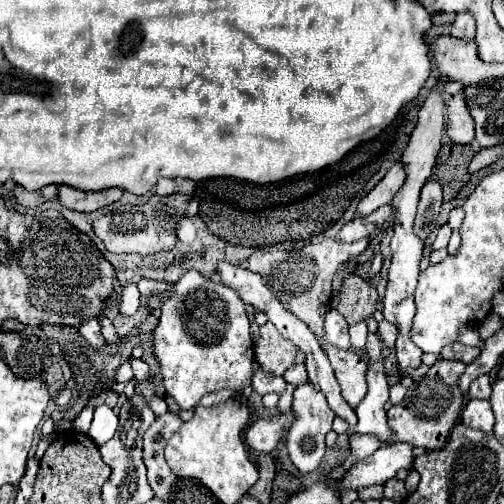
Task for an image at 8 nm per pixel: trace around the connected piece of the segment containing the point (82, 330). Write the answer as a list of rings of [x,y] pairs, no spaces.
[[[85,318],[79,326],[79,334],[95,348],[101,348],[105,346],[105,338],[101,334],[101,326],[99,326],[99,320],[97,318]]]

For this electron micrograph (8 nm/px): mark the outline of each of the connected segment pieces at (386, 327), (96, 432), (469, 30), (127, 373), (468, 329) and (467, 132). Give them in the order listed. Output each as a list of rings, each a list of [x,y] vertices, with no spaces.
[[[379,322],[379,334],[381,334],[381,340],[385,342],[387,348],[393,348],[395,346],[395,340],[397,340],[397,324],[393,322]]]
[[[97,406],[95,408],[95,418],[91,422],[91,428],[89,428],[89,438],[95,442],[95,444],[103,444],[105,440],[109,440],[115,430],[117,430],[117,414],[107,406]]]
[[[467,12],[457,14],[455,22],[451,24],[451,36],[459,38],[459,40],[473,40],[475,38],[475,22],[473,16],[469,16]]]
[[[125,360],[124,363],[118,368],[115,380],[117,382],[129,382],[134,379],[133,370],[131,370],[131,360]]]
[[[476,325],[463,327],[459,332],[458,341],[463,344],[471,344],[480,350],[482,350],[485,345],[485,342],[479,338],[478,326]]]
[[[463,90],[447,102],[447,116],[449,116],[449,126],[447,126],[447,136],[455,144],[471,144],[475,138],[475,128],[473,128],[473,118],[469,116],[469,108],[465,104],[465,94]]]

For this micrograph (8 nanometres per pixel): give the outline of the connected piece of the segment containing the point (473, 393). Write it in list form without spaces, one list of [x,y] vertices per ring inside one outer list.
[[[489,374],[479,376],[477,380],[473,380],[469,396],[471,398],[481,398],[481,400],[487,400],[491,396],[491,378],[489,378]]]

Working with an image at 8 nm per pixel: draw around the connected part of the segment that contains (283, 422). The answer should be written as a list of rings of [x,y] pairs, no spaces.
[[[291,408],[287,414],[275,414],[273,418],[269,416],[255,420],[245,432],[245,440],[249,448],[253,448],[255,452],[273,452],[283,440],[283,434],[289,430],[293,418],[295,416]]]

